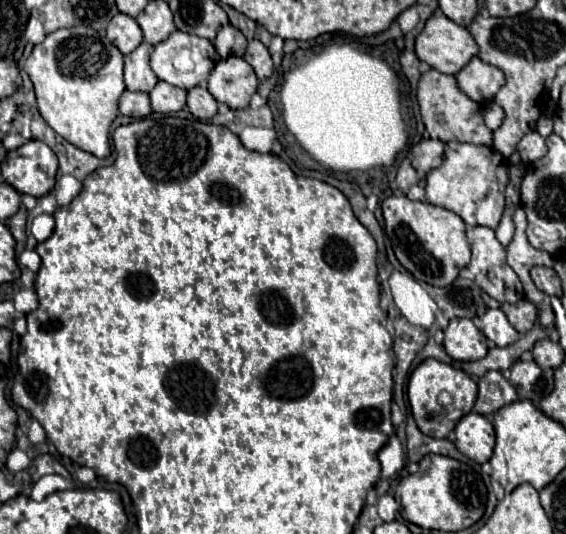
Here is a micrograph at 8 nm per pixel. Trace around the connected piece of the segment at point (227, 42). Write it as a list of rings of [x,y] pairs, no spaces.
[[[226,24],[220,28],[216,40],[214,40],[214,46],[216,46],[216,52],[220,54],[220,58],[228,58],[228,56],[244,56],[244,50],[246,50],[246,38],[244,34],[234,28],[232,24]]]

